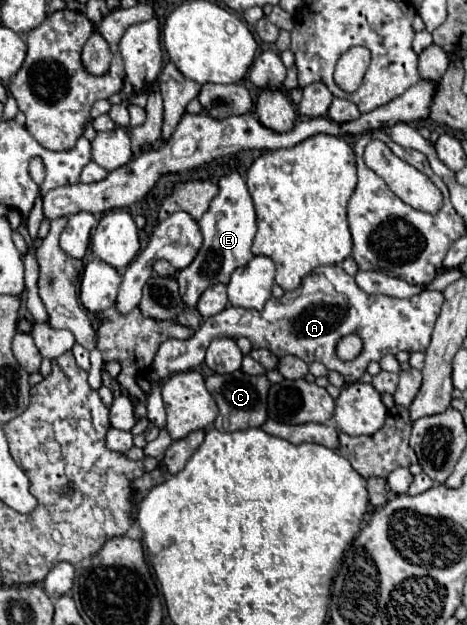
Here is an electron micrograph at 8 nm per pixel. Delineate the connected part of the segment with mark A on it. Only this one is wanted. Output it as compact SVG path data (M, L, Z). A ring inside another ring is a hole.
M320 266L316 274L326 276L334 286L336 294L286 294L282 300L270 298L264 310L246 310L236 306L226 306L216 316L204 320L204 324L188 340L166 340L152 362L152 380L166 380L168 374L178 374L196 368L204 362L206 346L216 338L248 338L254 348L266 348L274 356L284 358L288 354L302 358L306 364L322 362L328 370L340 372L348 384L356 382L364 372L368 362L380 360L386 354L406 352L424 352L432 338L434 322L440 314L444 296L442 292L422 292L414 298L390 298L382 294L362 292L354 278L348 276L340 266ZM356 334L362 340L362 352L350 362L342 362L336 356L336 344L344 338Z

